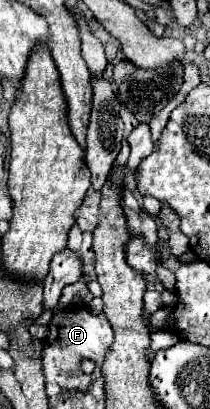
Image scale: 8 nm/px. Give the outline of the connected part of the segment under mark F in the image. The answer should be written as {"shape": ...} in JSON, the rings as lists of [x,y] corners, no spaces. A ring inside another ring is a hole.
{"shape":[[[77,309],[77,311],[61,311],[57,313],[49,323],[49,335],[45,339],[43,347],[43,373],[49,383],[57,383],[61,389],[71,391],[87,391],[87,387],[101,377],[101,365],[107,347],[113,341],[113,329],[107,319],[95,317],[89,313],[89,309]],[[93,359],[95,371],[91,375],[85,375],[81,371],[81,361]]]}

